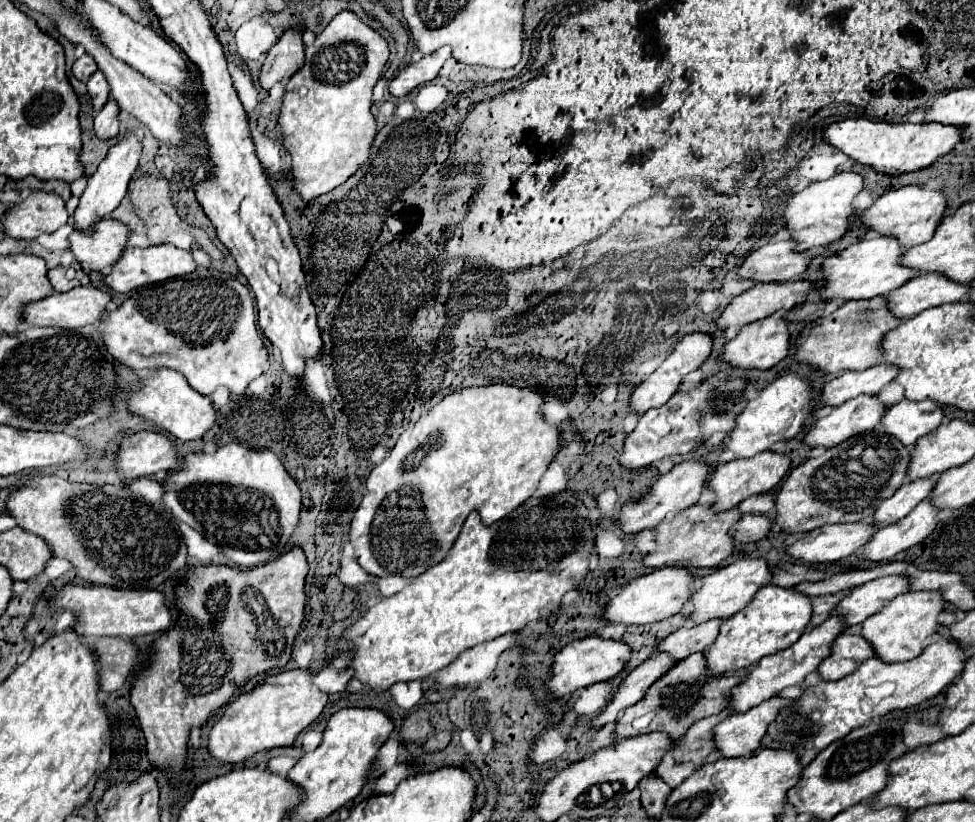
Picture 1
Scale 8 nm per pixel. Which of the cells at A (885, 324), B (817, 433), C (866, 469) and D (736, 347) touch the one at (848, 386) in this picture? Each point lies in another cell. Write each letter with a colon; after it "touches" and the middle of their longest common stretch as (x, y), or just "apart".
A: touches (856, 370)
B: touches (853, 398)
C: apart
D: apart

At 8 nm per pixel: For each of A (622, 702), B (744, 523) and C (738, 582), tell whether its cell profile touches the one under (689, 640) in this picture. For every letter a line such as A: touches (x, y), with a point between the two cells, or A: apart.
A: touches (666, 655)
B: apart
C: touches (707, 621)

